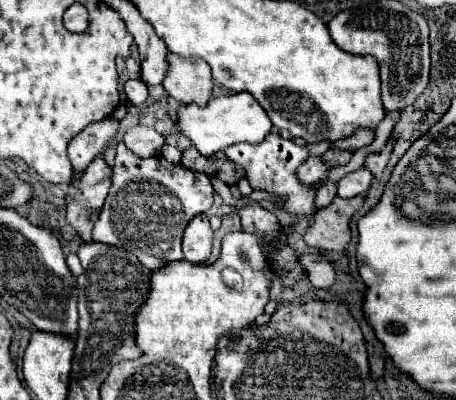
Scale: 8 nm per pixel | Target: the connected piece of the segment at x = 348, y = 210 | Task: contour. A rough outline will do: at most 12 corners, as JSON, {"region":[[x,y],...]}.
{"region":[[335,196],[315,214],[305,244],[327,252],[345,250],[351,216],[363,196]]}

